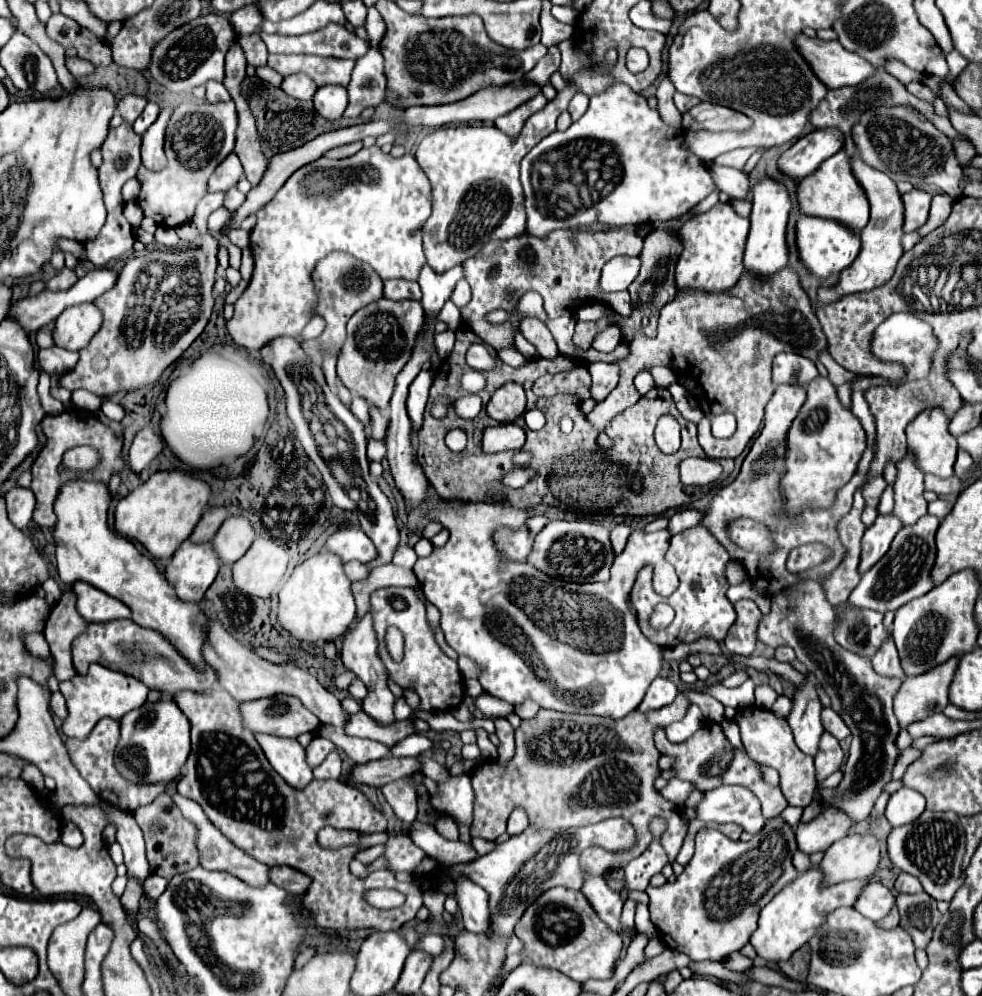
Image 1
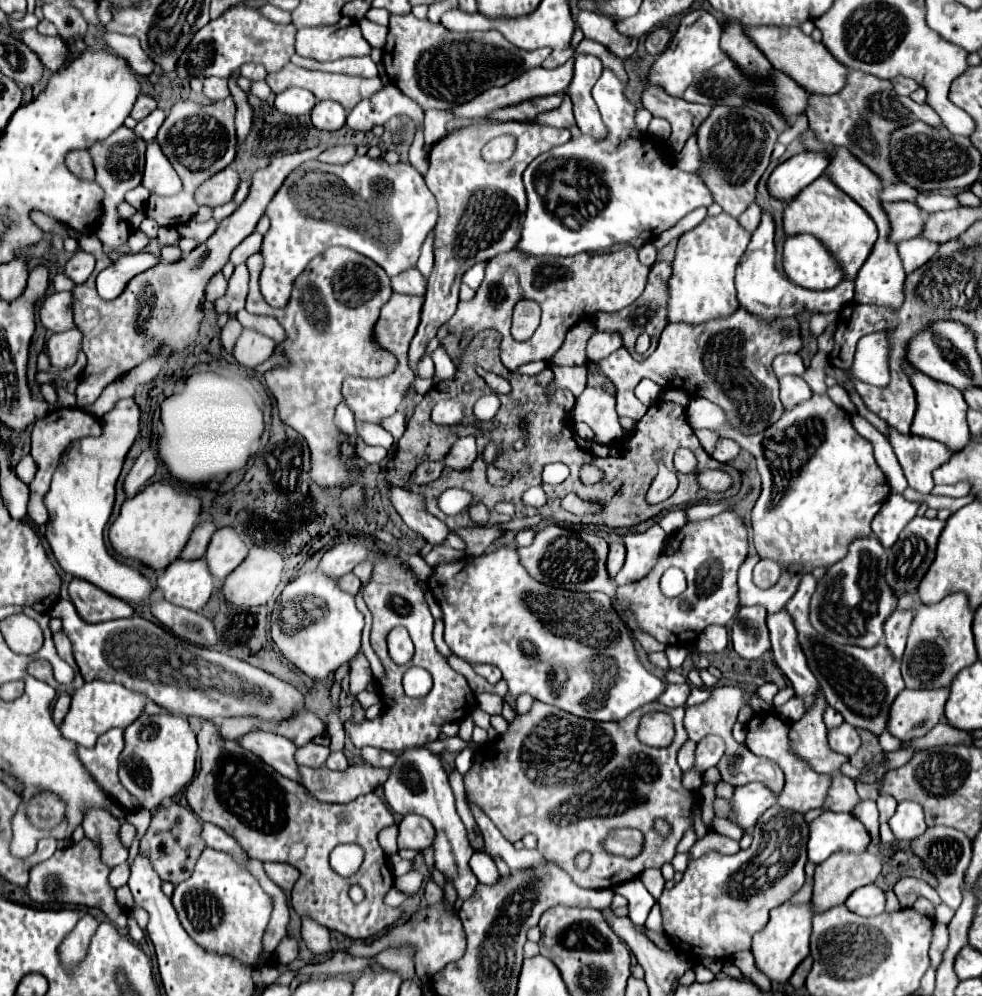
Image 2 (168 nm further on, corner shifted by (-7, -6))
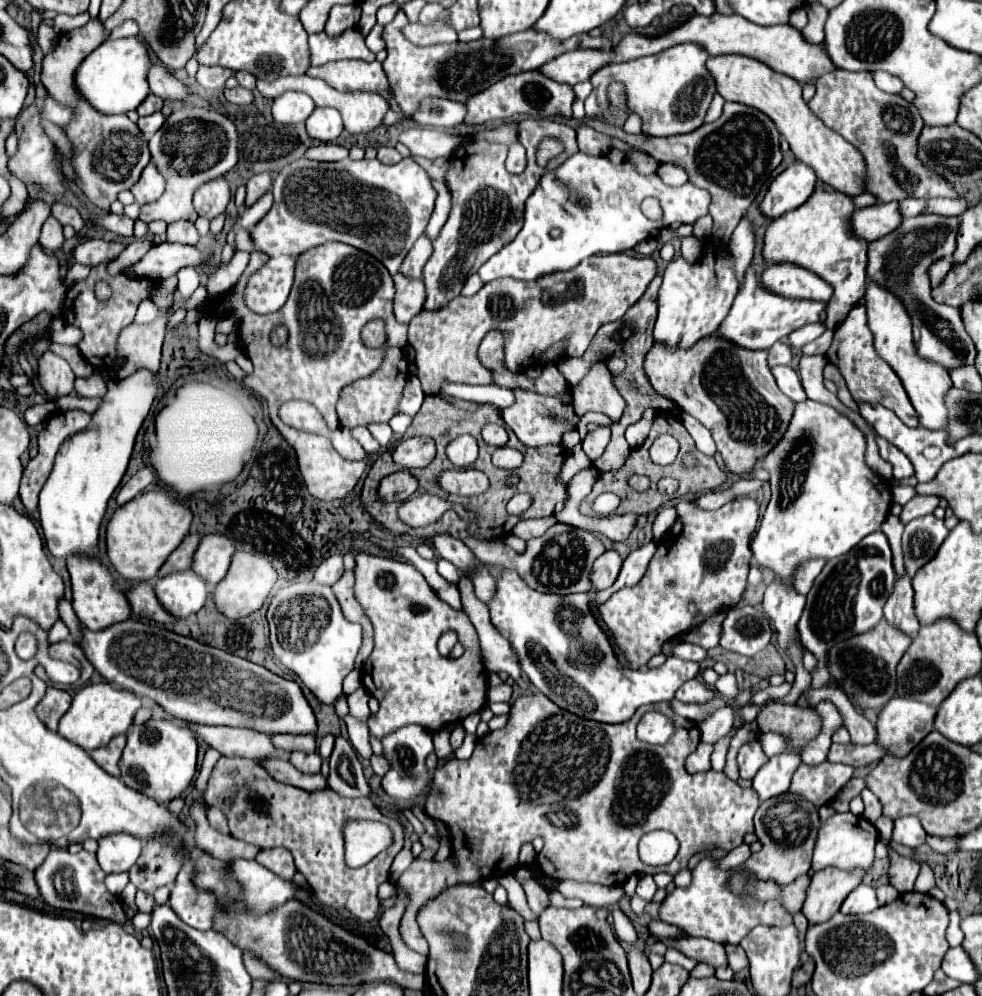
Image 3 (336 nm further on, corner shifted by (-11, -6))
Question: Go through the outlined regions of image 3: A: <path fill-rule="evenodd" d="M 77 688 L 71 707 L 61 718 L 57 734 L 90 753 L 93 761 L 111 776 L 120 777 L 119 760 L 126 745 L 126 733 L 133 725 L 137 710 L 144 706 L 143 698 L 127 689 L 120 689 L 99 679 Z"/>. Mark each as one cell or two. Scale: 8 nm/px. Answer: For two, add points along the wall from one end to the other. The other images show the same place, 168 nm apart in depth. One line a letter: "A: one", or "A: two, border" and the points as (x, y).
A: two, border (125, 733), (118, 733), (105, 745), (93, 749), (90, 753)

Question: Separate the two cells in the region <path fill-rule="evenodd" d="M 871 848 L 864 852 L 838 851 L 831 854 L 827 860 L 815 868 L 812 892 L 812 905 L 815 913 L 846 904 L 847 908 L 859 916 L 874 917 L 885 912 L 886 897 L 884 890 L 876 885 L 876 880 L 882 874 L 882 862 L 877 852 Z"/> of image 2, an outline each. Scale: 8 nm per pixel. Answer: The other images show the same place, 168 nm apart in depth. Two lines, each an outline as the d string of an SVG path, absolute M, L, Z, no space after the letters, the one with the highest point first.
M871 848L861 853L838 851L817 865L814 872L811 900L815 913L821 913L833 906L844 904L853 891L862 888L862 886L876 883L877 878L882 874L882 862L877 852L873 851L871 854L871 851Z
M873 883L853 891L844 904L851 912L869 918L885 912L886 897L884 890Z

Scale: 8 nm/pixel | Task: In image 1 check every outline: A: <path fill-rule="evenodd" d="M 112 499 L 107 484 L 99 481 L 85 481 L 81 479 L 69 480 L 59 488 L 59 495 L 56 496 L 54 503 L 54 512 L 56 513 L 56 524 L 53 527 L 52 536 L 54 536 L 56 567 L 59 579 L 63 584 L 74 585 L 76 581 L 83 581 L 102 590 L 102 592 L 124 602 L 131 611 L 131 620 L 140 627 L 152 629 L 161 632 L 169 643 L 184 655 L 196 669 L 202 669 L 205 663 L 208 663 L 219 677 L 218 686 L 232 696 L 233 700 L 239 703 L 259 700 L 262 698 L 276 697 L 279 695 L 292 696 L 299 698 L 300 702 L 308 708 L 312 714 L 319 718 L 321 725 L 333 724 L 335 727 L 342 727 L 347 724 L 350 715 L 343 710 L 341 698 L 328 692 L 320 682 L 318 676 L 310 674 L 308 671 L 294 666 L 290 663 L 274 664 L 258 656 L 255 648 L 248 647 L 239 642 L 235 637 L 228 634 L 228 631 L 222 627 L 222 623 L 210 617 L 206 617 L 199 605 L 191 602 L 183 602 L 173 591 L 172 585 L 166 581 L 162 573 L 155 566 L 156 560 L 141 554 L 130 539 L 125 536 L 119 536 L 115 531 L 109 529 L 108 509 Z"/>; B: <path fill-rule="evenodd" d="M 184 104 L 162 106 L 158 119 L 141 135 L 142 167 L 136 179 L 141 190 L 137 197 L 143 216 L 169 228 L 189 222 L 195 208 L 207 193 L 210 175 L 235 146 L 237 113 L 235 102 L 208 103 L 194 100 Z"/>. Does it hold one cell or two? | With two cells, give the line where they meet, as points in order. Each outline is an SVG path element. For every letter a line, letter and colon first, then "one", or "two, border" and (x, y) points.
A: two, border (207, 617), (204, 623), (205, 634), (202, 643), (202, 657), (205, 662)
B: two, border (173, 106), (164, 130), (164, 167), (159, 171), (142, 167)

